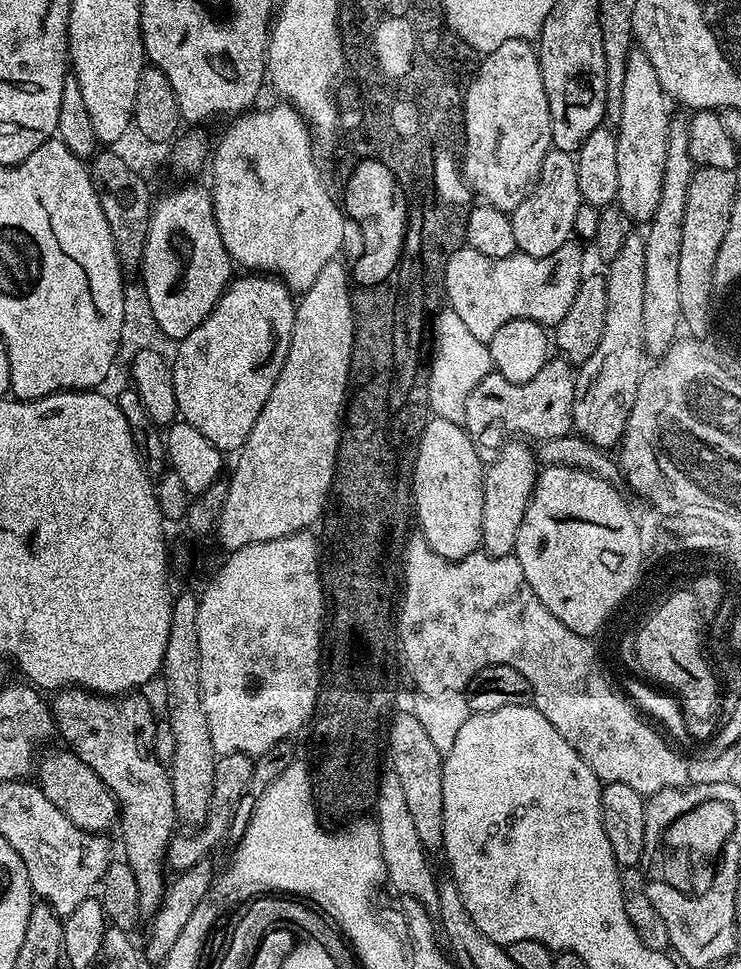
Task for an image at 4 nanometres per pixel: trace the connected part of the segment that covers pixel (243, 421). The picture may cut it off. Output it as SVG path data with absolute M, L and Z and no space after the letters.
M271 274L240 275L237 275L232 283L229 284L220 301L216 303L216 309L198 327L190 330L190 334L186 334L184 340L175 345L176 361L173 359L170 364L179 419L183 423L194 426L194 430L198 430L198 434L202 434L202 438L209 440L218 451L225 454L239 453L240 448L246 442L246 438L250 438L250 430L254 430L254 422L258 422L258 414L262 414L262 406L266 406L266 398L270 398L270 390L274 390L274 382L278 382L278 374L282 370L282 366L286 362L286 354L290 350L290 338L294 330L294 314L297 306L293 293L285 286L283 280Z

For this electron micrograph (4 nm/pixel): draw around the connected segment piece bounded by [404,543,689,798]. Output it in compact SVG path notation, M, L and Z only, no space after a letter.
M412 544L408 552L404 641L409 659L415 664L416 679L424 688L421 694L426 698L439 698L447 691L450 695L463 693L474 674L491 664L514 666L514 670L530 682L536 709L550 718L558 734L578 750L582 762L586 762L604 784L622 782L622 786L631 786L647 798L664 788L683 788L689 783L687 762L660 732L661 737L651 728L652 724L625 695L621 685L604 673L594 645L574 634L574 630L562 626L562 622L538 602L538 594L530 590L530 582L526 582L526 574L522 574L522 566L515 555L489 556L487 552L477 550L461 560L447 560L434 554L429 544Z

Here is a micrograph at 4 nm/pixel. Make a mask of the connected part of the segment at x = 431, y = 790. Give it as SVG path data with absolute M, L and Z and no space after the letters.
M408 717L398 720L392 733L391 771L398 774L402 782L402 791L406 798L406 807L414 817L414 826L418 829L418 838L425 849L436 850L444 847L444 831L442 830L442 770L444 756L440 754L425 729L420 728L418 720Z

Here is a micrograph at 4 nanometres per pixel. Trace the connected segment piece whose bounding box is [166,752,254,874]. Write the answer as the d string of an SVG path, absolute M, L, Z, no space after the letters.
M241 752L221 756L216 761L216 773L214 774L214 790L210 798L210 810L208 811L208 820L202 825L202 830L192 830L189 836L173 835L172 841L168 843L168 859L166 861L169 869L173 868L173 873L179 874L185 872L187 868L192 868L195 864L201 863L204 856L220 839L228 836L228 828L231 826L231 820L235 817L235 812L240 804L245 803L249 795L252 782L253 757L244 756Z

